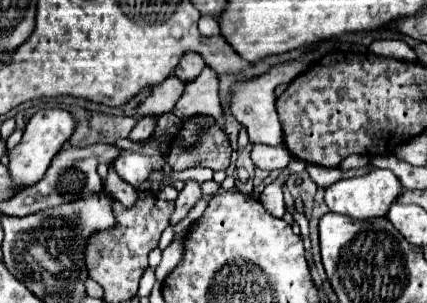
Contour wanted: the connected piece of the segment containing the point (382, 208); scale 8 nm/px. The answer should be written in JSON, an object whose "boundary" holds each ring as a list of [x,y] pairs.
{"boundary":[[[372,169],[366,175],[340,179],[334,185],[326,187],[324,201],[334,213],[350,215],[352,219],[368,219],[368,217],[384,217],[388,213],[388,207],[396,201],[400,193],[402,193],[402,185],[390,169]]]}

